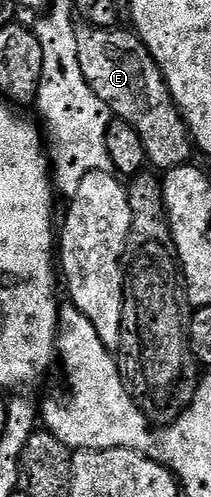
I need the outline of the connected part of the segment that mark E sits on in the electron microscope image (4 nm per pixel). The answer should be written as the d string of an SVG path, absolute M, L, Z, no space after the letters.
M81 23L76 29L78 42L78 60L81 63L82 74L85 75L85 82L90 85L94 94L106 102L117 121L130 125L137 132L141 139L144 152L147 156L147 163L153 164L159 170L169 168L181 168L193 158L194 145L192 135L188 133L188 124L184 121L172 95L168 93L168 83L164 81L160 67L154 62L150 50L140 41L135 31L120 32L110 28L94 28L90 24Z

